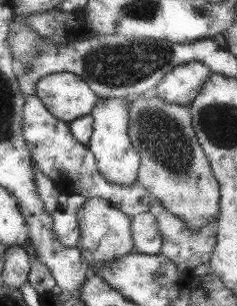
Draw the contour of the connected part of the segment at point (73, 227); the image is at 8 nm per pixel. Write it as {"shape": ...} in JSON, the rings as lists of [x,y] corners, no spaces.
{"shape":[[[61,193],[57,210],[51,214],[57,238],[66,248],[77,247],[81,234],[77,215],[87,199],[78,194]]]}

